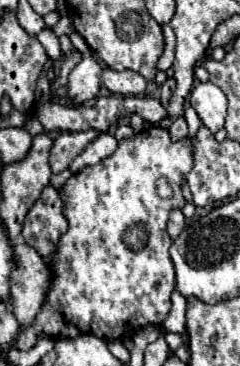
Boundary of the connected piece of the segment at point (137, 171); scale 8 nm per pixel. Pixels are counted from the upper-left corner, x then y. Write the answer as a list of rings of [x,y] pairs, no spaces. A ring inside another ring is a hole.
[[[147,128],[133,138],[119,140],[117,150],[95,166],[85,166],[81,172],[73,174],[61,188],[63,216],[69,228],[57,240],[57,250],[51,258],[51,286],[47,288],[47,298],[37,314],[35,326],[31,330],[19,330],[17,348],[31,350],[41,334],[49,338],[65,336],[75,338],[79,334],[93,334],[105,338],[105,342],[133,338],[139,330],[147,326],[161,328],[171,312],[171,292],[175,290],[175,266],[169,256],[171,236],[167,234],[167,216],[173,206],[183,208],[185,198],[181,194],[181,180],[193,166],[191,144],[185,140],[171,142],[165,128]],[[165,176],[173,186],[171,198],[159,198],[155,192],[155,180]],[[135,226],[145,226],[141,234],[129,234],[129,244],[125,242],[127,230]]]

